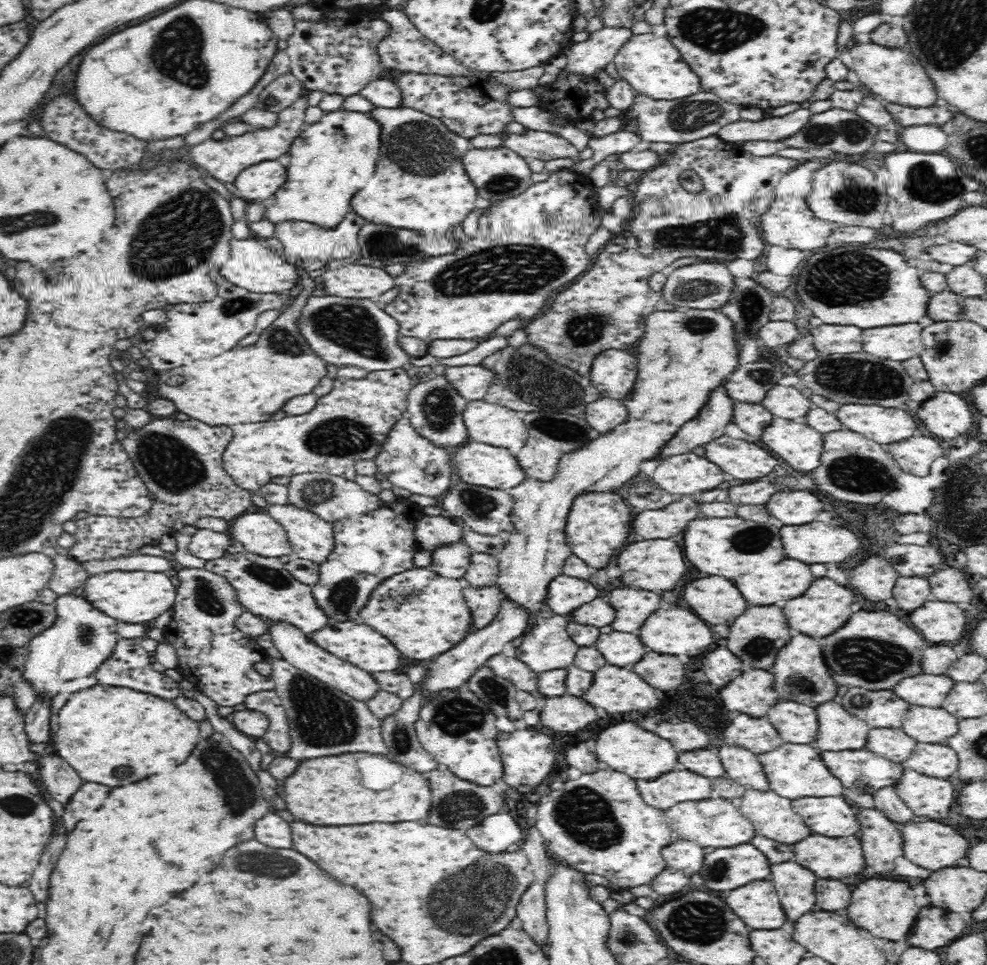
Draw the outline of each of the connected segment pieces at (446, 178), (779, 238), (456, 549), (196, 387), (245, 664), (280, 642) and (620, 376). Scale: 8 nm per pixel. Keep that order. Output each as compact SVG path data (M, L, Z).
M379 108L369 113L376 117L382 125L382 154L376 164L376 172L372 180L358 190L352 198L352 210L366 218L366 222L382 222L394 228L408 228L408 230L442 230L444 226L460 224L474 208L478 191L466 174L462 159L467 150L470 150L469 138L456 134L440 119L425 114L414 108Z
M784 196L774 198L772 206L768 208L758 221L762 229L763 240L774 246L794 248L794 250L807 250L810 254L828 244L828 236L836 230L835 223L816 218L810 211L802 196Z
M460 542L432 552L430 569L447 578L463 579L470 566L472 556L465 544Z
M303 273L299 280L302 292L293 298L292 306L263 330L260 340L246 348L232 348L214 358L196 360L186 366L161 372L158 396L171 400L178 410L192 419L210 425L235 425L264 422L278 412L284 403L298 395L310 394L326 377L328 363L324 362L300 332L300 318L307 298L316 290L314 278Z
M206 566L203 568L182 568L178 570L178 579L180 584L178 584L177 594L175 596L175 603L173 604L174 613L172 614L171 622L169 625L163 628L163 635L165 636L165 642L172 644L174 650L178 657L178 670L183 674L184 678L190 681L195 687L198 687L201 691L204 691L214 702L218 703L218 706L238 706L245 702L246 697L250 694L256 694L265 690L272 690L275 688L274 679L269 675L260 674L255 665L259 662L266 660L268 657L264 653L264 650L257 645L255 637L248 636L242 631L238 630L235 625L235 620L246 610L244 605L238 601L238 595L236 594L236 589L230 585L228 579L225 576L220 574L215 574L214 571L206 569Z
M266 620L268 636L274 644L274 648L281 655L280 658L289 662L294 668L307 672L310 676L317 678L324 684L344 692L348 697L359 701L366 701L375 695L379 686L371 677L371 673L364 672L362 669L337 658L328 650L321 648L309 634L302 632L298 627L284 621Z
M605 350L593 358L588 377L600 397L622 400L634 388L636 362L625 350Z

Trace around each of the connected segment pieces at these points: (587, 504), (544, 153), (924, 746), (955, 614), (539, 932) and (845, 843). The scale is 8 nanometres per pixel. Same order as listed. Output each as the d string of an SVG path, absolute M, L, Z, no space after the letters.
M590 492L576 498L566 526L566 543L571 552L594 570L602 570L604 566L608 566L618 550L624 548L628 542L633 522L629 507L621 495L614 492Z
M525 130L505 133L502 134L501 139L506 148L525 158L538 158L544 162L556 160L556 158L572 158L576 162L580 156L580 152L573 144L547 132Z
M917 743L903 765L928 777L946 779L958 771L959 758L947 744Z
M926 602L910 614L916 630L930 642L954 642L966 632L968 618L954 602Z
M534 882L522 894L518 906L517 917L522 921L522 929L542 948L548 946L548 925L545 917L545 896L542 882Z
M808 836L794 846L796 862L814 870L818 878L844 878L862 870L862 842L856 836L822 838Z

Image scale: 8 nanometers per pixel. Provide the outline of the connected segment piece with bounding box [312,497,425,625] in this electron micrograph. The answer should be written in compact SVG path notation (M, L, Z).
M398 497L392 502L383 502L380 506L368 511L368 514L348 516L348 518L331 522L334 534L334 550L319 564L319 580L312 589L318 605L330 615L330 624L356 620L359 616L359 610L366 604L372 589L376 588L380 582L384 582L384 579L415 567L414 554L421 551L421 544L416 538L417 525L425 518L422 508L409 499Z

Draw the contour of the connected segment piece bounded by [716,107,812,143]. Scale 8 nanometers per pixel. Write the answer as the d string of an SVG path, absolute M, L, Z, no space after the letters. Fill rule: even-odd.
M800 107L790 114L760 120L738 119L720 127L717 136L729 143L744 143L749 140L777 142L794 136L809 121L812 113Z

